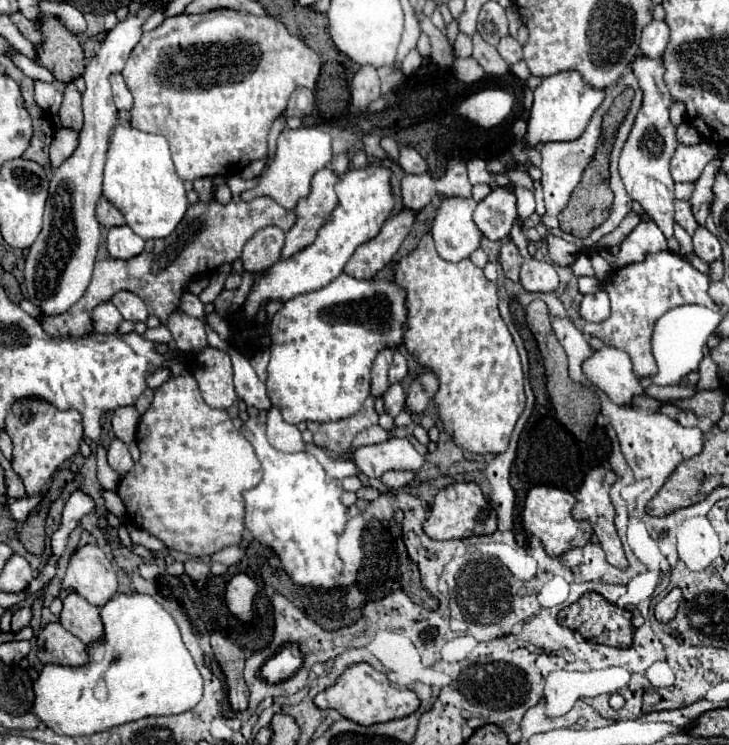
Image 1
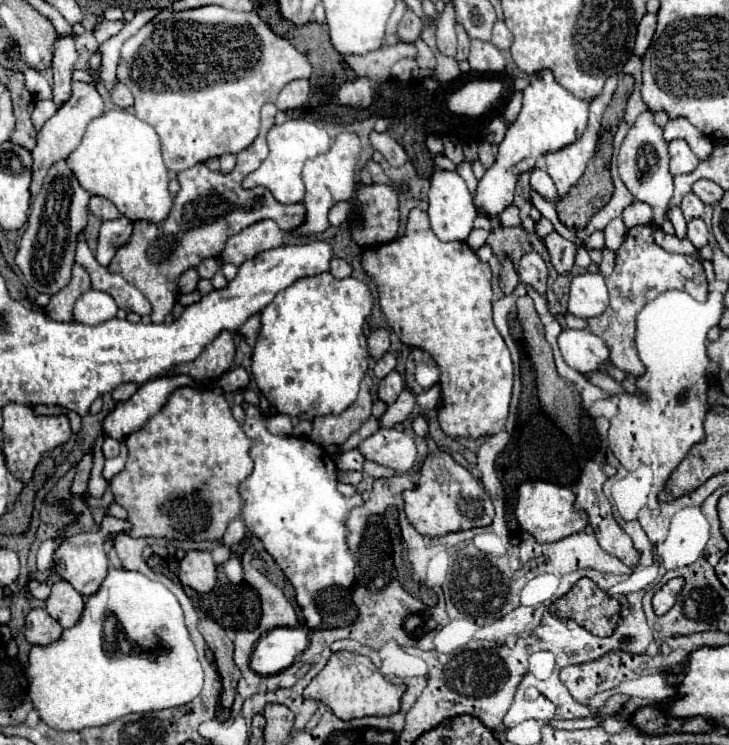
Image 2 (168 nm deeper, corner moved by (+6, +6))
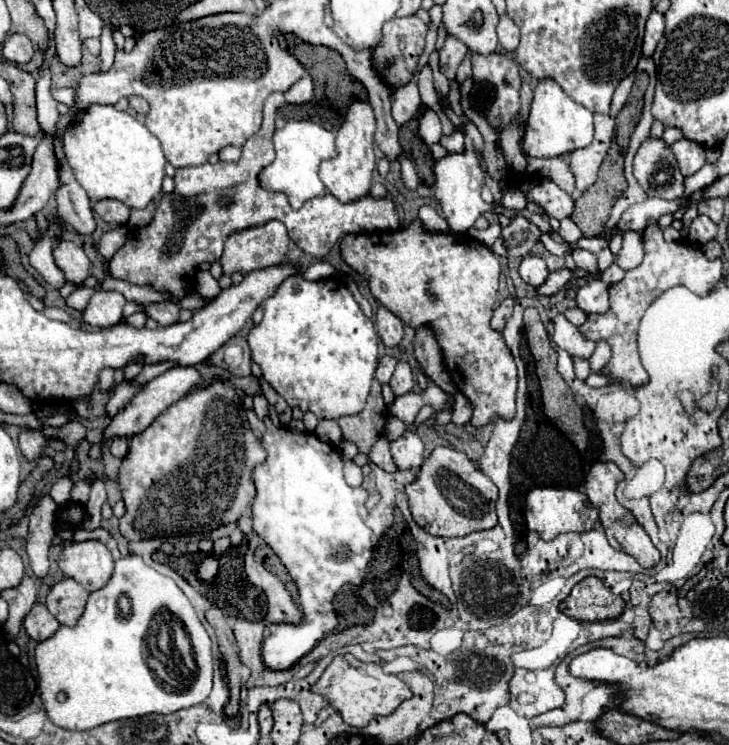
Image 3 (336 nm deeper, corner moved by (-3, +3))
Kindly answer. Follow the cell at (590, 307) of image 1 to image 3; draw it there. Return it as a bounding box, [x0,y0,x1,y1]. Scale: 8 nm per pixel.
[576,280,610,314]

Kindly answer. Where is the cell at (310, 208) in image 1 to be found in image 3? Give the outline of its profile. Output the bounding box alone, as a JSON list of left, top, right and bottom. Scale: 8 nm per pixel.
[320,100,376,202]

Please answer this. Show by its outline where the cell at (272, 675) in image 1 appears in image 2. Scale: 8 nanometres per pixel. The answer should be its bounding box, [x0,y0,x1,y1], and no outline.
[239,405,359,675]

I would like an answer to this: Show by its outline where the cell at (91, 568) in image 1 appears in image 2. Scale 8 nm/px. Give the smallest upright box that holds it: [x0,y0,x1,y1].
[53,515,131,597]

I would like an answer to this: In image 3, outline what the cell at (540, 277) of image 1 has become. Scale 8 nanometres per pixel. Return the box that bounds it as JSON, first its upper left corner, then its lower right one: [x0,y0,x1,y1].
[520,254,550,288]

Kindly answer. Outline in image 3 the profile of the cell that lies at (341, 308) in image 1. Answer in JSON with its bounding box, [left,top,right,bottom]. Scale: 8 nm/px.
[248,276,379,418]

